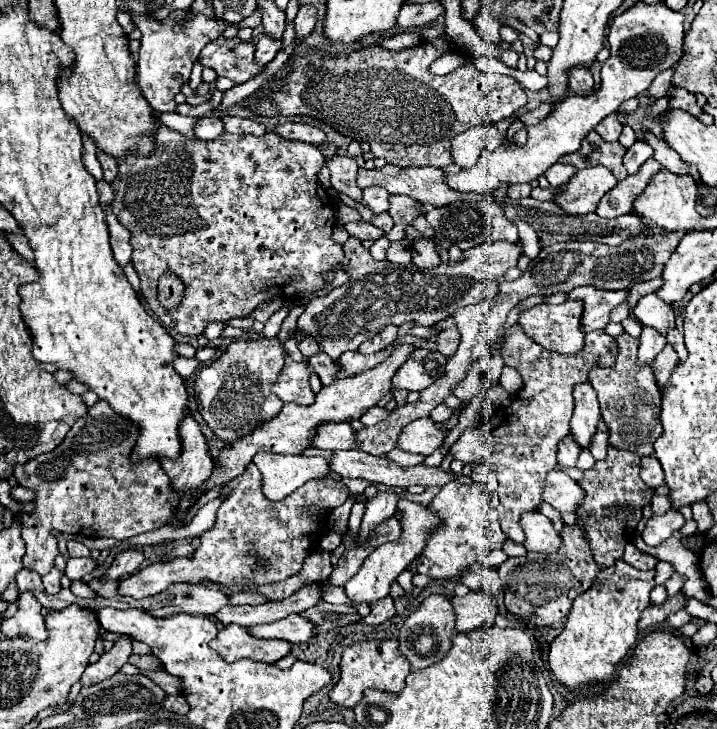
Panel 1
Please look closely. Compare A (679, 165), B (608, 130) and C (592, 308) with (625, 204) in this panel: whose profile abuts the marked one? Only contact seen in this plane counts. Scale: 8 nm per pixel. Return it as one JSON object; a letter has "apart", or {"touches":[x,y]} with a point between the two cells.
{"A":{"touches":[656,161]},"B":"apart","C":"apart"}

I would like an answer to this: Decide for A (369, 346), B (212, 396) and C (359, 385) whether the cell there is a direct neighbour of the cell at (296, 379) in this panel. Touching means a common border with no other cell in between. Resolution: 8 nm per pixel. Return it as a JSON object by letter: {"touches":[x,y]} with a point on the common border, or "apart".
{"A":"apart","B":{"touches":[275,382]},"C":{"touches":[302,405]}}

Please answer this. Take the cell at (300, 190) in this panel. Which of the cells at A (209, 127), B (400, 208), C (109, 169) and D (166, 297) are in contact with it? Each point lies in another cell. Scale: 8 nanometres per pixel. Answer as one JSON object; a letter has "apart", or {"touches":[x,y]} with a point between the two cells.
{"A":{"touches":[212,139]},"B":"apart","C":{"touches":[118,171]},"D":{"touches":[183,294]}}

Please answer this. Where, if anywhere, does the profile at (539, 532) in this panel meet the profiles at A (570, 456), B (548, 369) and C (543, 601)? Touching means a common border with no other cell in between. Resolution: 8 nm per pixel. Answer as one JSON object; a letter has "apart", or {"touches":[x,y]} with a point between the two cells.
{"A":"apart","B":{"touches":[521,526]},"C":{"touches":[552,553]}}

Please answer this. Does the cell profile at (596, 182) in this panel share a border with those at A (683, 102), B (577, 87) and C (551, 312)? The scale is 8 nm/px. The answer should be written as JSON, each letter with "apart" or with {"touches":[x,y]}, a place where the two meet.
{"A":"apart","B":"apart","C":"apart"}

